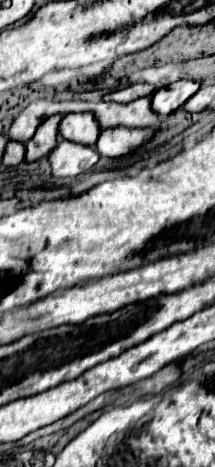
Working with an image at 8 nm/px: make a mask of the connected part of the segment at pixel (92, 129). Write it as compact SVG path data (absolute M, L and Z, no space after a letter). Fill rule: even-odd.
M70 113L60 123L60 137L72 143L94 145L100 135L100 125L92 113Z

